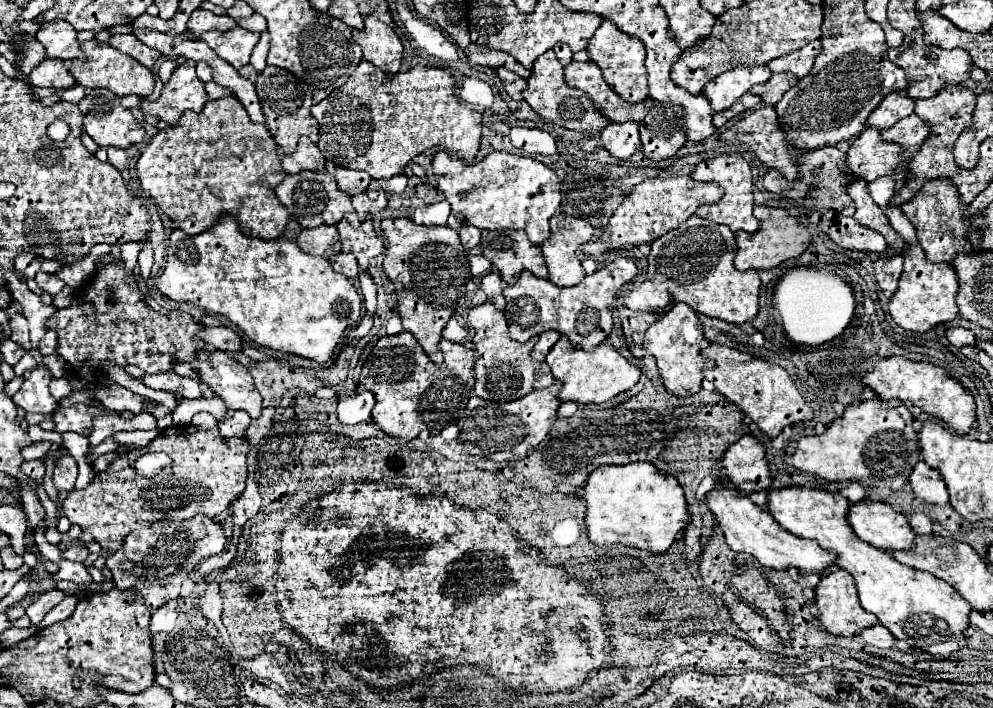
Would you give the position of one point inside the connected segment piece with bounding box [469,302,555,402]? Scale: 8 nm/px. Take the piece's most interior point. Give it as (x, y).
(505, 371)

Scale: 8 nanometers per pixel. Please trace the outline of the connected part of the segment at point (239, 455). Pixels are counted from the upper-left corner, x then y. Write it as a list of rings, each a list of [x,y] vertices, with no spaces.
[[[191,424],[179,426],[185,428],[185,436],[169,436],[165,440],[153,440],[149,446],[153,450],[161,450],[167,456],[171,456],[173,460],[173,472],[175,476],[179,476],[179,484],[183,490],[187,490],[191,484],[201,486],[201,478],[205,476],[205,502],[201,502],[201,510],[193,510],[193,516],[203,514],[203,516],[217,516],[219,512],[223,512],[237,496],[241,496],[241,492],[245,490],[245,480],[247,480],[247,452],[249,452],[249,444],[245,436],[233,436],[227,442],[221,440],[219,430],[211,428],[211,430],[203,430]]]

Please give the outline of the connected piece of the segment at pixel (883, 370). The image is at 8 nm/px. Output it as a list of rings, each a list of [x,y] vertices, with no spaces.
[[[899,356],[883,358],[877,362],[875,370],[863,378],[863,384],[869,386],[883,402],[909,400],[913,406],[919,406],[923,412],[949,424],[957,434],[967,434],[973,428],[973,422],[977,420],[975,416],[977,406],[973,394],[967,388],[963,388],[957,380],[949,378],[943,368],[927,362],[911,362]]]

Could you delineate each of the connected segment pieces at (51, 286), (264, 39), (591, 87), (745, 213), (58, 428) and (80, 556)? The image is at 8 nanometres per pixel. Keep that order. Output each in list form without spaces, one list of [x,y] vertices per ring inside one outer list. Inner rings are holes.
[[[37,272],[35,280],[37,280],[39,288],[41,288],[43,292],[51,294],[51,296],[57,296],[57,294],[61,292],[61,288],[65,286],[65,284],[63,284],[55,274],[45,274],[45,272]]]
[[[263,32],[259,44],[255,46],[255,50],[253,50],[253,54],[251,54],[251,66],[253,66],[257,72],[261,72],[261,70],[267,66],[267,62],[265,62],[267,52],[269,52],[269,32]]]
[[[571,62],[569,66],[565,66],[565,82],[571,88],[583,90],[591,98],[593,106],[603,112],[609,122],[641,122],[651,108],[649,98],[643,100],[643,104],[627,104],[625,100],[619,100],[619,96],[615,96],[615,92],[611,92],[607,82],[603,80],[599,68],[595,68],[595,64],[591,62]]]
[[[723,154],[719,158],[715,158],[715,160],[701,162],[693,172],[693,180],[717,182],[723,188],[723,195],[725,190],[725,196],[719,202],[699,208],[697,216],[707,218],[707,220],[711,220],[715,224],[725,224],[725,226],[731,228],[731,232],[739,232],[739,230],[757,232],[759,220],[753,216],[753,184],[751,184],[753,178],[751,178],[751,168],[749,168],[749,164],[745,162],[745,158],[741,154]]]
[[[73,404],[67,408],[59,406],[52,416],[55,432],[77,432],[81,436],[91,436],[93,418],[97,414],[101,414],[101,410],[87,404]]]
[[[75,544],[75,546],[67,548],[67,550],[63,550],[63,554],[61,554],[61,558],[73,560],[73,562],[83,562],[87,556],[89,556],[89,552],[87,552],[85,544]]]

